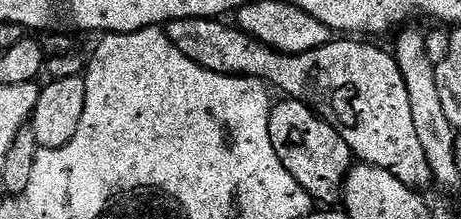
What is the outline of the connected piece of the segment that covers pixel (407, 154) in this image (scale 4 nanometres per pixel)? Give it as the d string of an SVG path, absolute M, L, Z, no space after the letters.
M173 19L164 28L164 33L195 65L208 71L224 75L246 75L248 79L260 79L266 84L278 87L282 96L297 99L313 108L322 119L347 141L354 156L360 162L369 163L373 167L382 167L390 171L403 185L414 189L430 186L433 183L431 165L427 165L427 157L423 153L423 145L415 134L415 121L411 117L411 99L407 97L407 85L403 85L403 73L399 73L396 58L388 50L372 47L372 42L358 41L353 37L341 37L338 41L330 41L319 49L311 49L307 53L285 55L282 51L272 51L258 39L253 39L236 25L228 27L225 21L217 19Z

